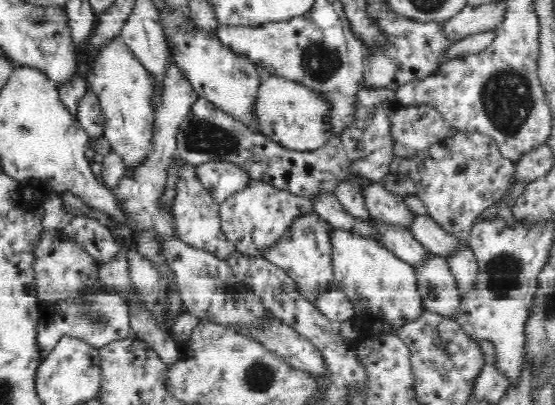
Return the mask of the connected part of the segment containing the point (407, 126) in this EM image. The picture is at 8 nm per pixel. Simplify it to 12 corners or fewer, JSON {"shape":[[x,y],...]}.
{"shape":[[426,105],[391,121],[397,156],[436,146],[450,133]]}

